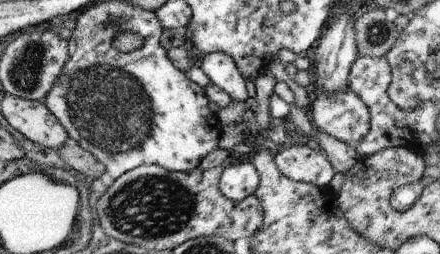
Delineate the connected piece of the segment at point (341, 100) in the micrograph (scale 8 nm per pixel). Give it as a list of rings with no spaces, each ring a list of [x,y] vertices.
[[[310,85],[309,90],[311,103],[308,113],[313,126],[320,132],[327,132],[333,138],[337,138],[337,140],[355,148],[363,140],[363,136],[367,136],[369,132],[369,109],[365,106],[363,100],[357,94],[353,94],[351,89],[337,90],[333,94],[325,94],[319,88],[314,90],[314,85]]]

